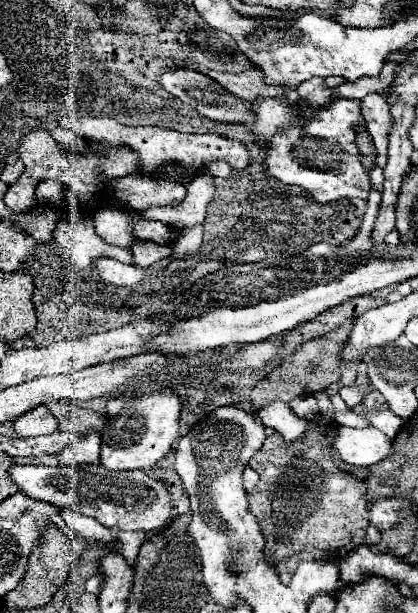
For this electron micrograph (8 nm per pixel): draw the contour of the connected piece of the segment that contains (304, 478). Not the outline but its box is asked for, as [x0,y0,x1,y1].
[248,422,368,566]

